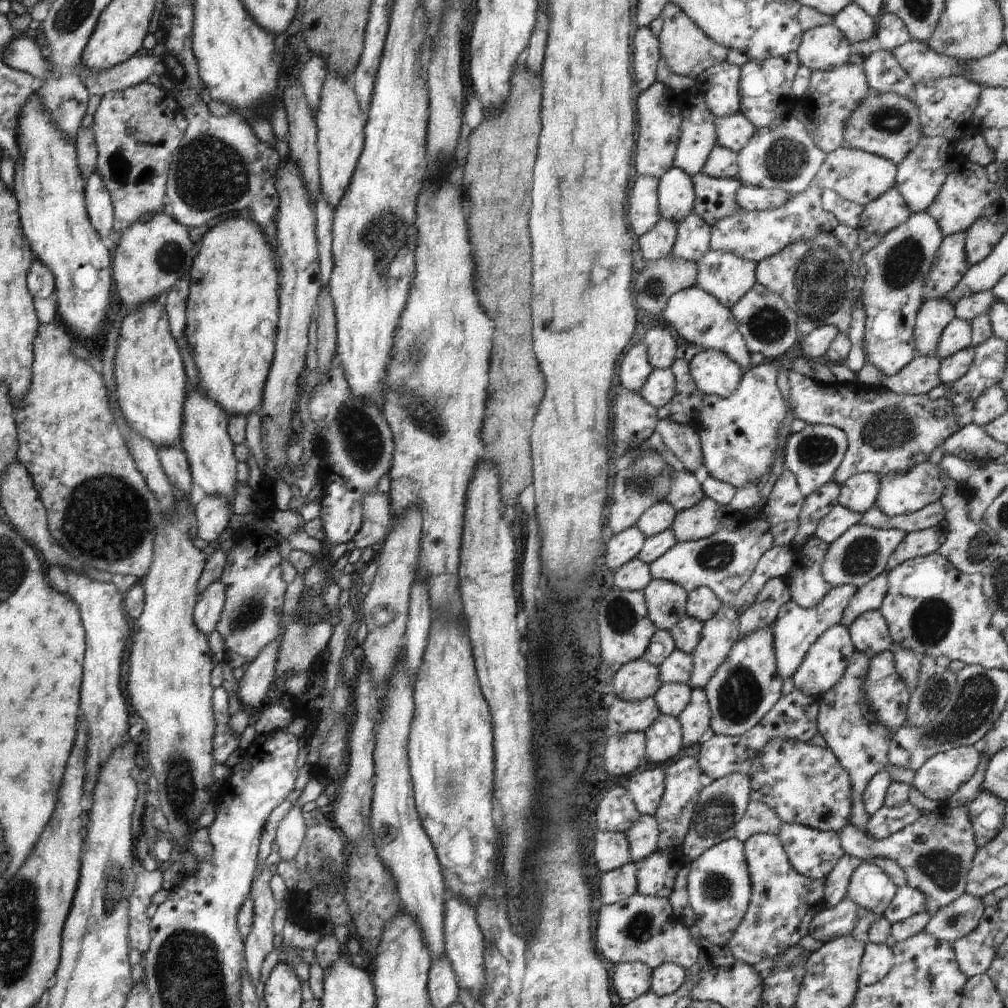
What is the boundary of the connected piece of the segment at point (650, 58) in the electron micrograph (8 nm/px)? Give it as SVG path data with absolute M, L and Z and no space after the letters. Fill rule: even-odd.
M640 27L634 34L634 54L632 68L634 80L640 90L650 88L657 80L657 68L661 60L658 37L649 27Z

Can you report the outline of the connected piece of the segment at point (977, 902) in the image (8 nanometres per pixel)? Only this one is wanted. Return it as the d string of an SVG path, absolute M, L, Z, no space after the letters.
M964 893L960 898L940 908L928 921L923 932L932 934L938 942L956 942L978 926L985 906L977 896Z

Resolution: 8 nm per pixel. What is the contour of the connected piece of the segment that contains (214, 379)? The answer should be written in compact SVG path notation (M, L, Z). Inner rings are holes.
M245 215L230 217L210 228L202 238L200 250L190 269L186 301L186 340L198 368L199 386L229 416L248 416L262 402L262 390L274 354L279 322L279 270L274 266L273 249L260 226Z

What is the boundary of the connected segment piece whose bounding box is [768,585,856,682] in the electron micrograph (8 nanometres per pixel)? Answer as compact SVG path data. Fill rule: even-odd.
M842 585L831 588L828 594L822 599L822 602L818 603L818 606L808 610L800 608L792 600L788 600L786 604L780 604L778 616L774 618L774 622L770 624L768 630L770 630L772 640L774 640L776 668L778 668L778 676L782 678L782 682L794 676L810 646L820 638L821 634L824 634L831 626L840 625L844 609L846 606L849 606L850 598L854 594L856 594L855 586Z

